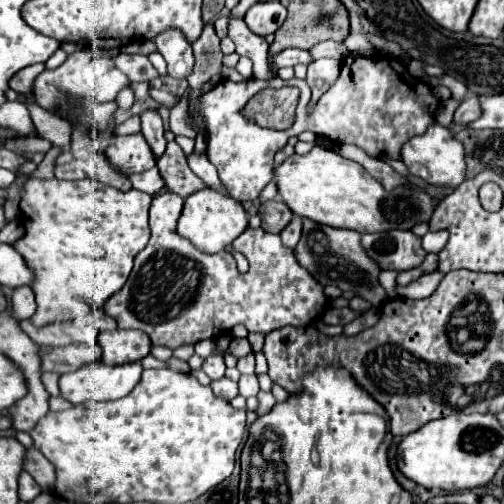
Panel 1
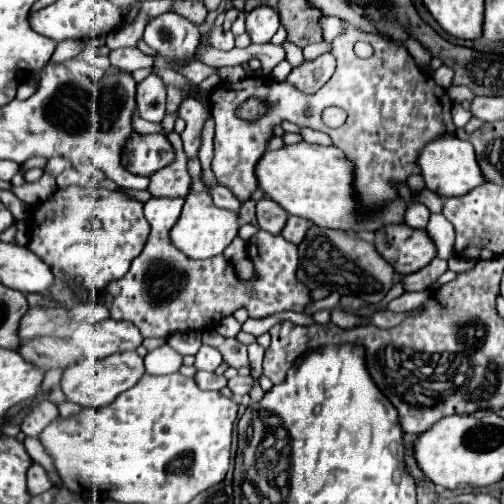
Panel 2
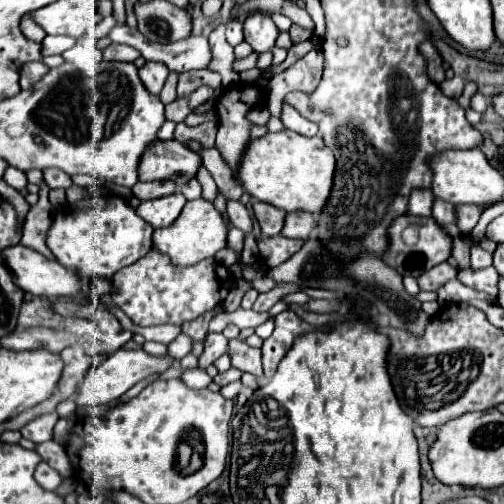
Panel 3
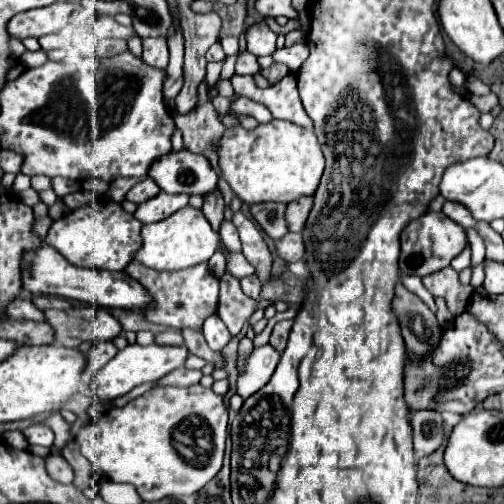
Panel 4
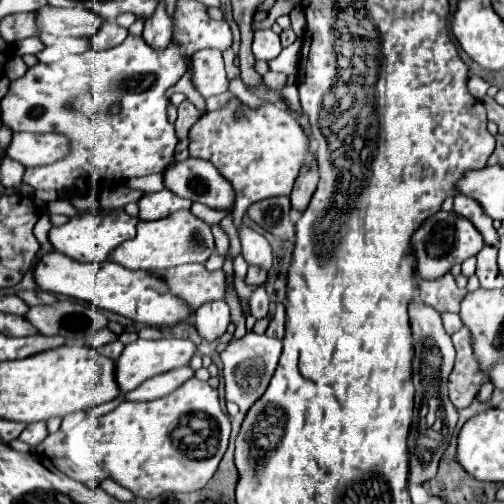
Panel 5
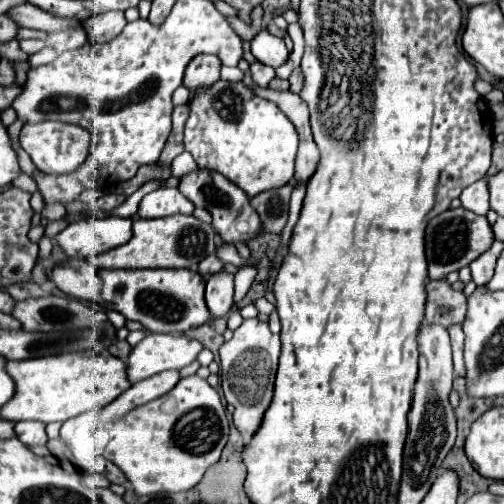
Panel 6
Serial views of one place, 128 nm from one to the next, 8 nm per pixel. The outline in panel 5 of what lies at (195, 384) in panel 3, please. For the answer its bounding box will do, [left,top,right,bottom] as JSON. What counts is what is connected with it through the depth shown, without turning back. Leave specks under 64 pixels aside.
[126,366,194,400]

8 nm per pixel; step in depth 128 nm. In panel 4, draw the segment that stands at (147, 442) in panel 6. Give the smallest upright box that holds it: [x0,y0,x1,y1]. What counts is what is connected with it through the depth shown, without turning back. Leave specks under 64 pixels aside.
[79,384,228,502]

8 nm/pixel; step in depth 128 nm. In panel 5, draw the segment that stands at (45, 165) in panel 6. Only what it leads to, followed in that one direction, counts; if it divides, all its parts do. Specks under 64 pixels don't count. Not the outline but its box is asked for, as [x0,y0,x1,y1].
[8,132,68,166]

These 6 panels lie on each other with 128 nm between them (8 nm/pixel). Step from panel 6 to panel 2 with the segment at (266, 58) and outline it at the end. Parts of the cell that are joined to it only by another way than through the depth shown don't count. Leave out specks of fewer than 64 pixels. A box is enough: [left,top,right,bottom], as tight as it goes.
[246,6,280,44]

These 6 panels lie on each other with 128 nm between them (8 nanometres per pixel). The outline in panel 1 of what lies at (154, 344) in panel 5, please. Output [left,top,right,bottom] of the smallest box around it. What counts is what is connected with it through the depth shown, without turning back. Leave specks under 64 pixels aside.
[60,364,142,404]

